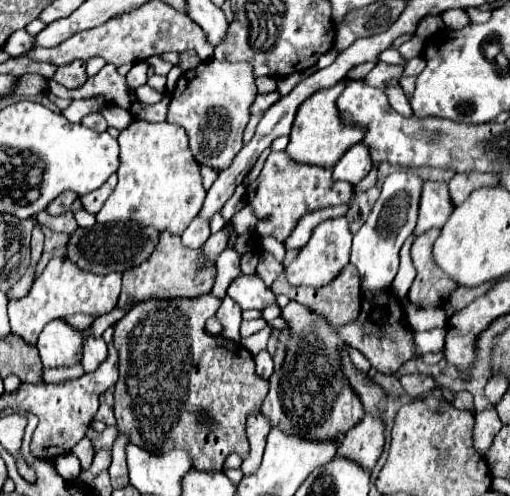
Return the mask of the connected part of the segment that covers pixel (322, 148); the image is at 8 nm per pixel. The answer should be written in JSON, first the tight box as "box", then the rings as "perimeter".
{"box":[287,84,359,168],"perimeter":[[[339,84],[331,90],[319,90],[299,106],[287,146],[287,154],[295,162],[331,168],[351,146],[359,144],[359,130],[345,130],[345,126],[339,126],[339,114],[335,114],[335,98],[339,96],[339,90],[343,90]]]}

